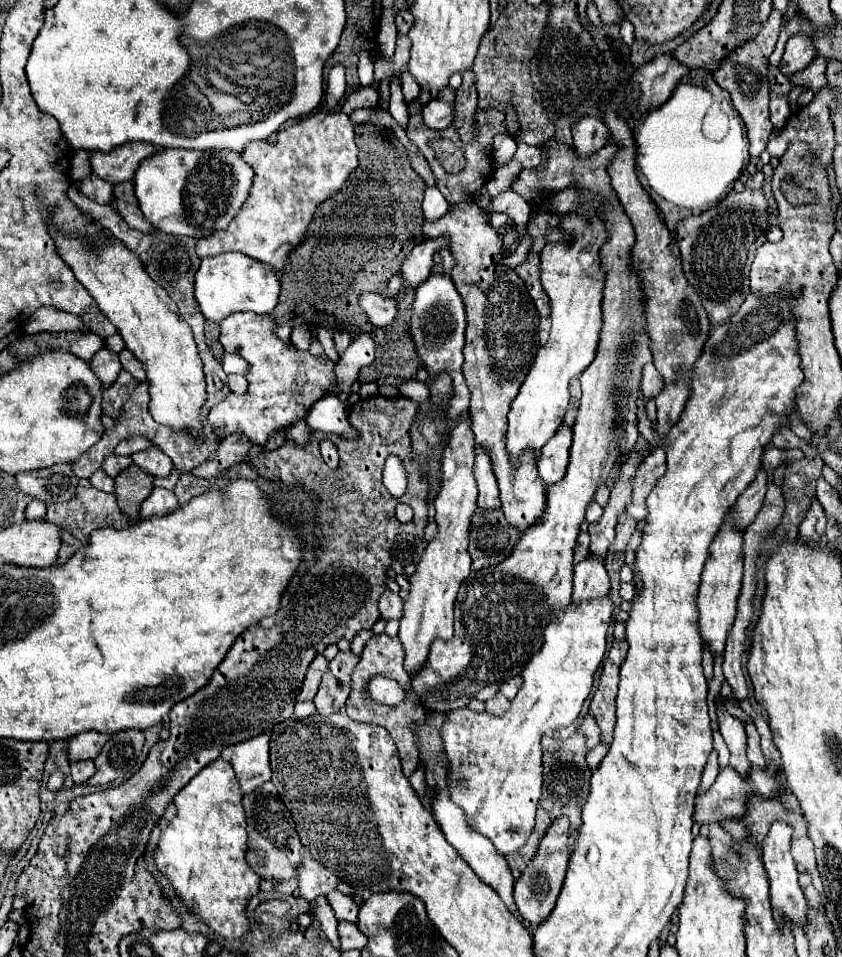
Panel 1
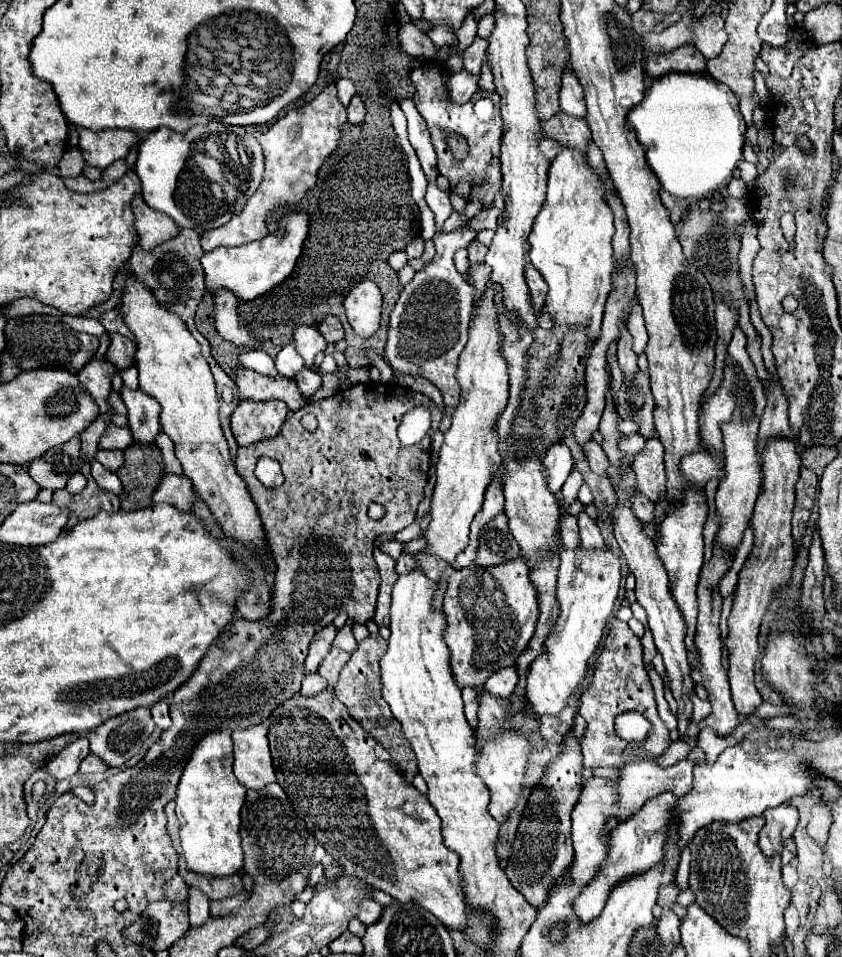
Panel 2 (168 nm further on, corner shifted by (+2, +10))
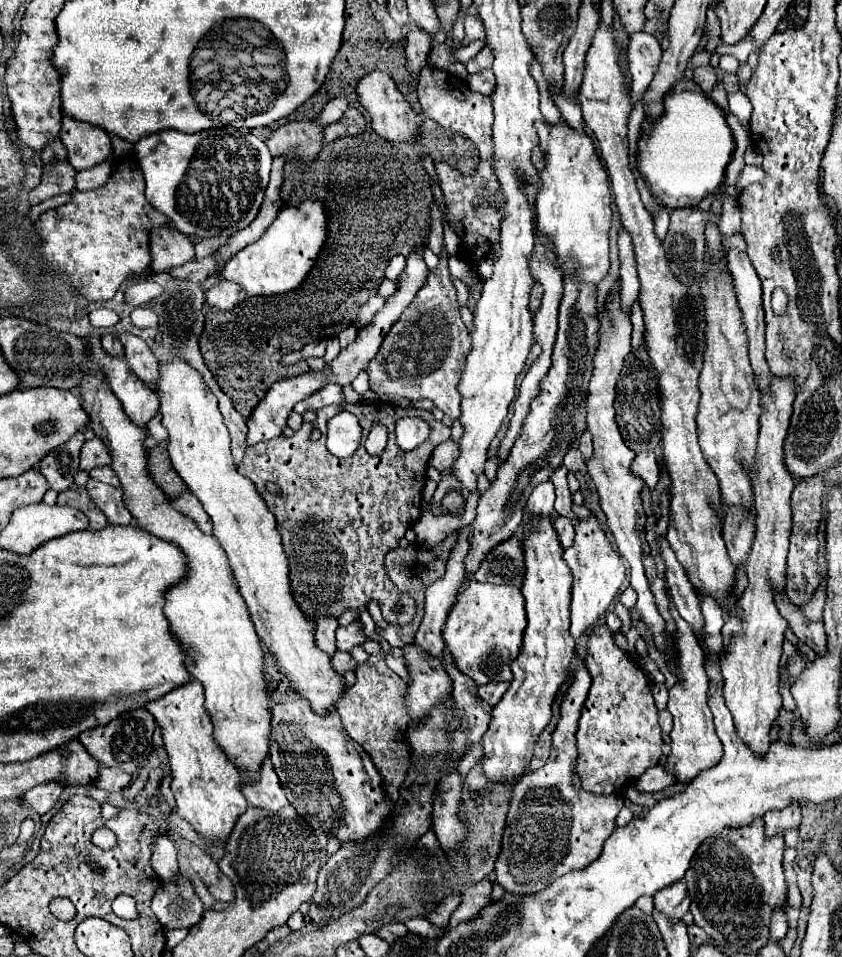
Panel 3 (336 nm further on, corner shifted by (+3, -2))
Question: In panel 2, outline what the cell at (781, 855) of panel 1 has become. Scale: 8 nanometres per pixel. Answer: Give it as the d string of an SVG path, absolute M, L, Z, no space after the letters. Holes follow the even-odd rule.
M781 804L765 810L765 826L759 832L759 848L771 860L783 852L785 842L793 838L793 832L799 822L797 808L789 804Z

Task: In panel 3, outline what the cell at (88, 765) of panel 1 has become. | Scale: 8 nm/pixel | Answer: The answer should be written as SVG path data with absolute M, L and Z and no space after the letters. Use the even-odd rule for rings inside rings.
M100 766L98 778L96 778L94 786L96 786L96 788L102 788L102 790L106 790L106 792L118 792L118 790L122 790L124 786L128 786L130 780L132 780L132 776L130 776L128 772Z

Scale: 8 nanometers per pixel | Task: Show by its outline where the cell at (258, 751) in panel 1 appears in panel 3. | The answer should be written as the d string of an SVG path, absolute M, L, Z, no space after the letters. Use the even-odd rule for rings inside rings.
M266 758L260 768L260 780L256 784L248 784L248 786L244 784L242 794L252 806L264 810L280 810L288 804L286 792L280 786L280 780L272 768L270 758Z

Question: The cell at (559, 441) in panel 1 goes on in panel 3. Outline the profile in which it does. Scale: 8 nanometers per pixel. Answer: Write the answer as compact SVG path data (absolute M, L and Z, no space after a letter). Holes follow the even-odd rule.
M542 482L530 494L530 498L526 502L526 514L528 514L528 518L532 518L532 516L550 518L552 516L552 510L554 510L552 482Z

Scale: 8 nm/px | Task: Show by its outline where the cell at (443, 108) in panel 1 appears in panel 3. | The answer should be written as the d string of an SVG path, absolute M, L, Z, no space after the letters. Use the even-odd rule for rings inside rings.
M482 70L482 72L476 72L476 74L470 74L468 78L468 88L474 90L474 92L480 92L480 94L486 94L490 96L492 94L492 86L496 86L496 78L492 78L492 70Z

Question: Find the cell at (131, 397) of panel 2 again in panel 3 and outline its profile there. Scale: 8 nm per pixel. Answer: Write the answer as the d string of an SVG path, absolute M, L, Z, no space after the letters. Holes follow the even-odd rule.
M90 336L86 338L86 342L92 348L92 358L96 358L102 364L108 376L110 388L120 398L124 412L138 426L146 426L146 422L150 422L150 418L158 412L158 406L160 406L156 392L150 390L140 378L136 378L136 374L132 374L132 368L128 366L124 356L108 358L108 354L104 354L100 346L98 336Z

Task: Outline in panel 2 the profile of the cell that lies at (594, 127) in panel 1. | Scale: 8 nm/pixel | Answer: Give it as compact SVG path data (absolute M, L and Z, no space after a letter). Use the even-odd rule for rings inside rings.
M573 72L563 74L561 84L561 112L573 116L573 118L587 118L587 106L583 98L583 88Z

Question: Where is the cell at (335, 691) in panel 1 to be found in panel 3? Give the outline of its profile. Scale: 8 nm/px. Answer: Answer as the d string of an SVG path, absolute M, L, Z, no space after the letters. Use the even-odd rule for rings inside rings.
M336 652L334 656L332 656L332 666L334 666L334 670L338 672L338 674L344 674L346 670L354 670L356 666L358 666L358 662L352 658L352 654L350 652Z

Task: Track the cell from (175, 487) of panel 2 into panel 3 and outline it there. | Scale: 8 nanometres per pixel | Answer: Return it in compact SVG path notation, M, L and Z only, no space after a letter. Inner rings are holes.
M184 492L184 494L182 494L180 498L176 498L172 504L174 504L182 514L186 514L188 518L192 518L204 534L212 534L212 520L210 520L210 516L204 512L200 500L198 500L192 492Z

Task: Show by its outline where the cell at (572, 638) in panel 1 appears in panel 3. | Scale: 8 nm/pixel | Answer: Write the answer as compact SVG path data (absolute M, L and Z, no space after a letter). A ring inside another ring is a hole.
M590 514L588 520L580 520L580 524L576 526L574 544L564 550L564 560L568 562L568 566L572 570L572 578L574 578L572 600L570 600L570 618L572 618L570 632L572 632L574 640L580 640L580 636L590 626L594 626L596 620L600 616L604 616L604 612L608 610L610 602L614 600L614 596L618 594L618 590L624 582L626 568L624 568L620 554L608 542L608 538L606 538L604 530L600 528L594 514Z

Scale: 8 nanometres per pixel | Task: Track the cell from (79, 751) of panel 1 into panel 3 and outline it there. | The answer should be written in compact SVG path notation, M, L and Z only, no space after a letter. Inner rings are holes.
M46 782L40 786L34 786L32 790L28 790L22 796L22 804L26 808L30 808L34 814L46 814L48 810L52 810L52 806L58 802L60 794L64 790L62 782Z

